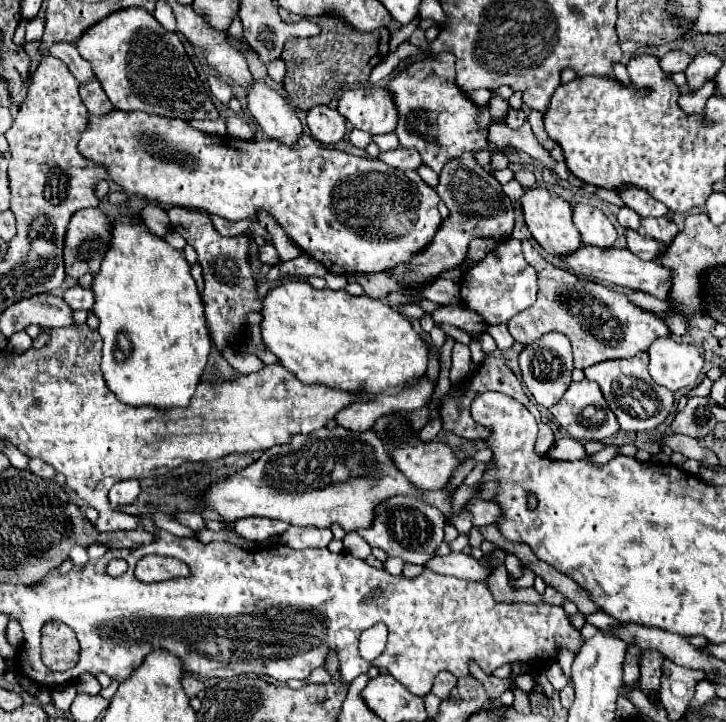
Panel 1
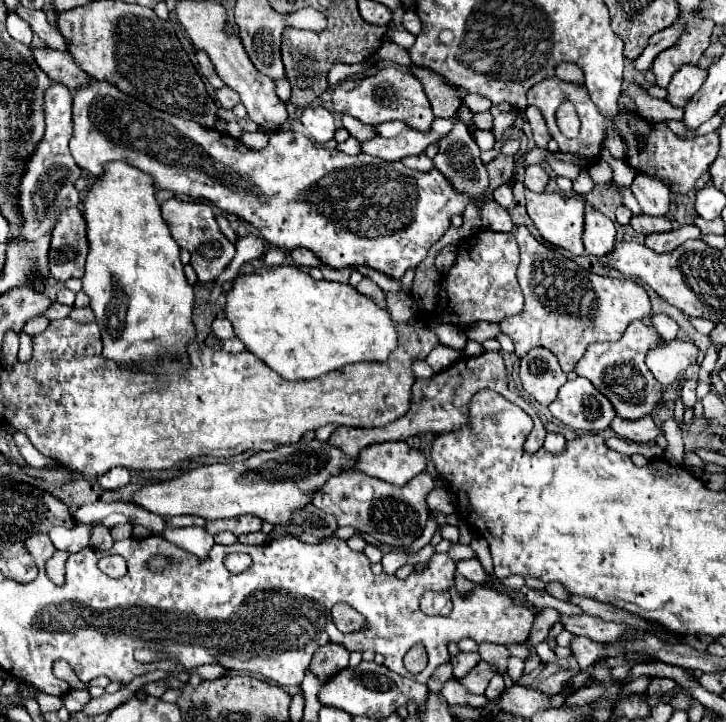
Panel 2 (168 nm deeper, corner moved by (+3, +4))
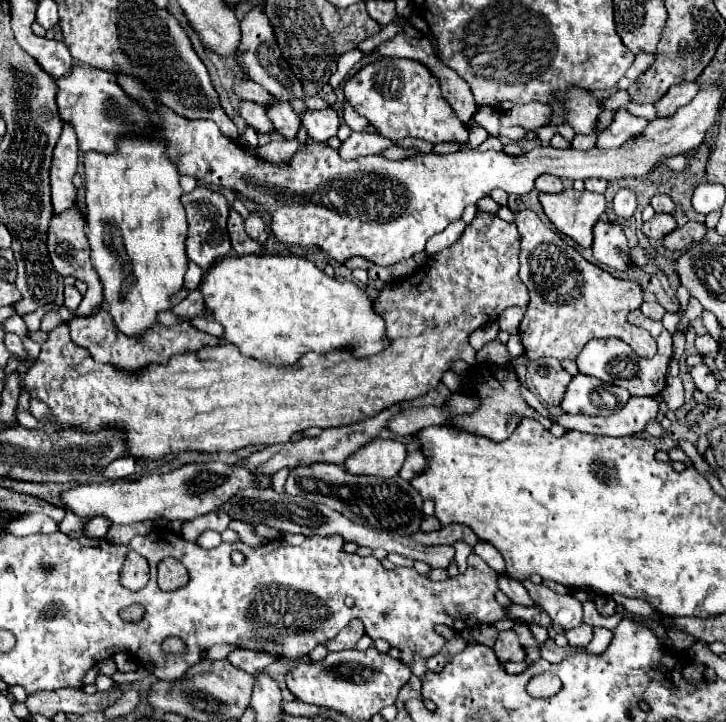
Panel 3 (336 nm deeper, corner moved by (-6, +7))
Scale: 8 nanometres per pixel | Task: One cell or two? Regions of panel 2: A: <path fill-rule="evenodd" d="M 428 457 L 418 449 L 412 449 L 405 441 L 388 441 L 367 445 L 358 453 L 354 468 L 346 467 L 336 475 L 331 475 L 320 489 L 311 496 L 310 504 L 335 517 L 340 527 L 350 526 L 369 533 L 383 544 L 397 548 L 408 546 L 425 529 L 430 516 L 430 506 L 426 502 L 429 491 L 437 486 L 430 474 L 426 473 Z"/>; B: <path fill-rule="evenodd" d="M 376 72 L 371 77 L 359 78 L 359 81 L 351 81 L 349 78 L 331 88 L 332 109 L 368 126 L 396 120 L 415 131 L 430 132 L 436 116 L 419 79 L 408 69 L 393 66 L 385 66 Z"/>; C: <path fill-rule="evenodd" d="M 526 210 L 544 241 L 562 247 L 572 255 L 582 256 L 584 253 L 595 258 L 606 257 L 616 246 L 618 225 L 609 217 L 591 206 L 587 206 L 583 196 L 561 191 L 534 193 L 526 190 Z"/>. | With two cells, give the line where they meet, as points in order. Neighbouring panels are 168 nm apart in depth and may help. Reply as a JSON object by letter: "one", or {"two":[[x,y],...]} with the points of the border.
{"A":{"two":[[354,468],[368,476],[375,476],[398,485],[406,483],[415,474],[424,472]]},"B":"one","C":{"two":[[587,206],[583,211],[583,231],[581,235],[585,252]]}}

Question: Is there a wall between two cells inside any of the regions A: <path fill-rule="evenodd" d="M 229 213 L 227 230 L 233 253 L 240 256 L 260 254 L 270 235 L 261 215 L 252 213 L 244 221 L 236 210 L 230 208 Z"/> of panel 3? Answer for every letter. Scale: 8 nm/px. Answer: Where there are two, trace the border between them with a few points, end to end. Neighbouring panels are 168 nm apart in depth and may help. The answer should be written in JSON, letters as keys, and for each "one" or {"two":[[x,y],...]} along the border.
{"A":{"two":[[244,221],[245,231],[255,241],[263,245]]}}

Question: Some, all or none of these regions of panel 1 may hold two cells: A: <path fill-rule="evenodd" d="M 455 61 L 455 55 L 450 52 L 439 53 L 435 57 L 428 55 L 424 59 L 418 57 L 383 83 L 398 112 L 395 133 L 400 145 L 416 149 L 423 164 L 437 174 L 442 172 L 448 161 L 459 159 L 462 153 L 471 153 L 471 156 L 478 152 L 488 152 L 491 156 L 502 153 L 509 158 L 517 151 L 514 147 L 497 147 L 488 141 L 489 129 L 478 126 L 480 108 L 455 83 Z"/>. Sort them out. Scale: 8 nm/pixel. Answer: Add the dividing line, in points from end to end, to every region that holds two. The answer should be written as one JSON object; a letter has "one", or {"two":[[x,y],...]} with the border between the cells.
{"A":"one"}

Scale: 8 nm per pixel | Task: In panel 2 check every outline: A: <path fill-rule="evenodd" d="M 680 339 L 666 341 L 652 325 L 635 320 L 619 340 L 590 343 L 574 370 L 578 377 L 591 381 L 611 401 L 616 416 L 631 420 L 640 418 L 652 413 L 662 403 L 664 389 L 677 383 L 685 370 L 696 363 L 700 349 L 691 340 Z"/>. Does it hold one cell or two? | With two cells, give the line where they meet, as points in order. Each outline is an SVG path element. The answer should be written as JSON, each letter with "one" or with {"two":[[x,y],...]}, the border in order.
{"A":{"two":[[666,341],[652,348],[645,358],[645,364],[650,372],[664,388]]}}

